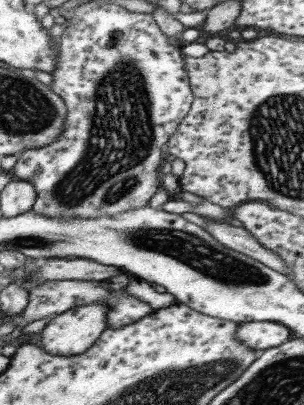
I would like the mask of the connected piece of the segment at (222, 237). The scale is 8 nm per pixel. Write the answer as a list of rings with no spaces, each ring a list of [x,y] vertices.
[[[204,220],[205,231],[217,240],[222,246],[245,254],[272,270],[287,276],[287,268],[282,259],[271,250],[264,248],[257,240],[242,227],[229,225],[228,222]]]

